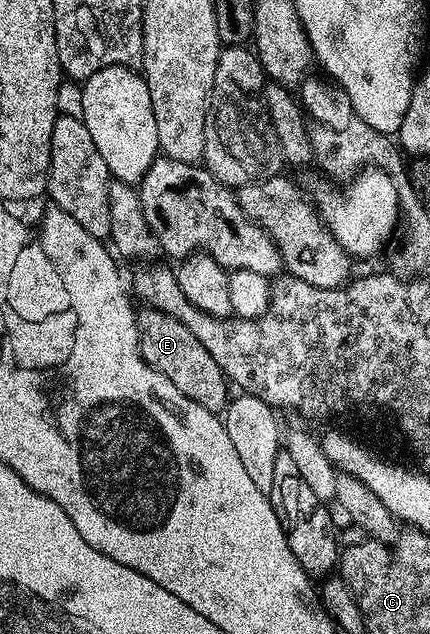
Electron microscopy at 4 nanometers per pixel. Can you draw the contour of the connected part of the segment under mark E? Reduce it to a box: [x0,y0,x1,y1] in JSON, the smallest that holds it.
[137,308,228,412]

